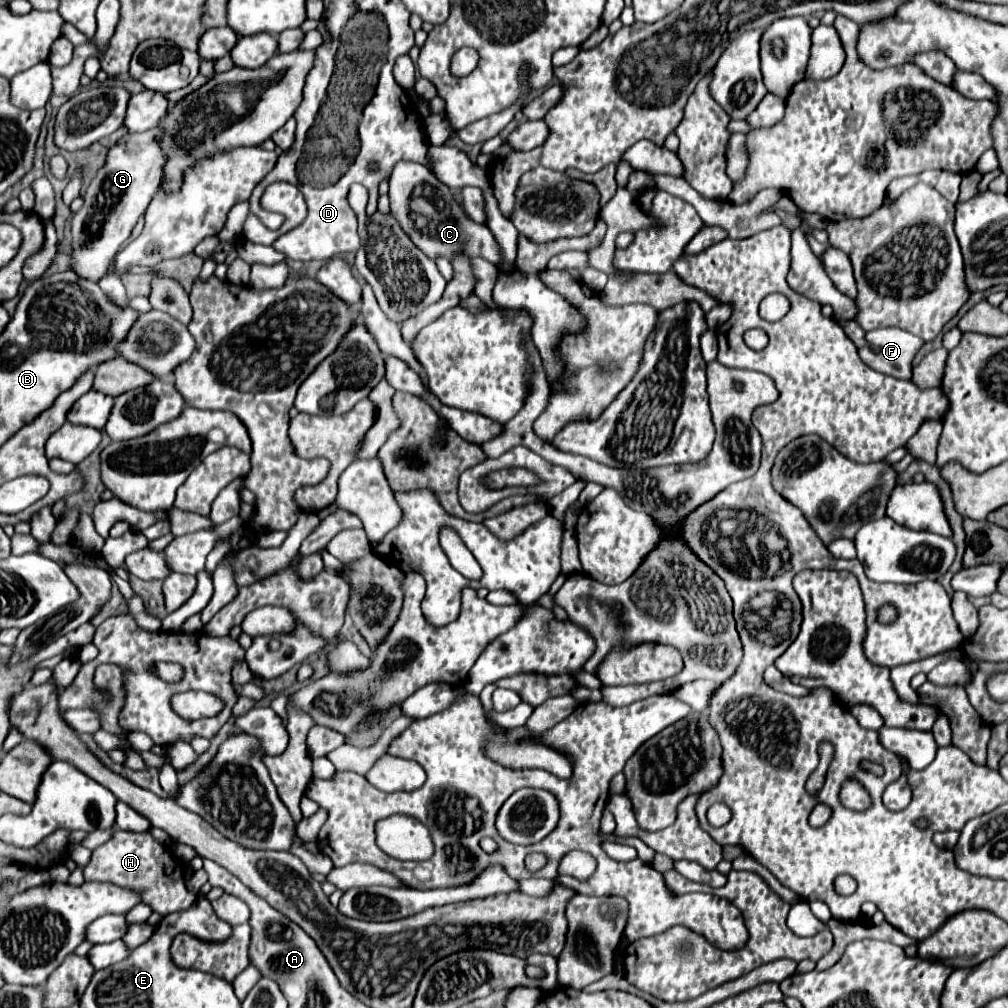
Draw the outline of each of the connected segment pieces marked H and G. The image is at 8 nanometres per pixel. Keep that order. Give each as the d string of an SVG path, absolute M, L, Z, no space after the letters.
M117 831L107 845L93 851L91 861L83 867L85 881L111 881L119 887L141 895L141 903L149 905L155 913L167 915L177 909L189 909L197 901L197 893L185 887L185 865L167 851L165 845L157 843L149 833Z
M161 129L139 135L123 135L107 153L105 165L95 173L83 193L83 207L71 215L71 271L87 281L99 281L113 263L119 247L131 235L137 219L145 213L161 183L165 157L155 143Z

